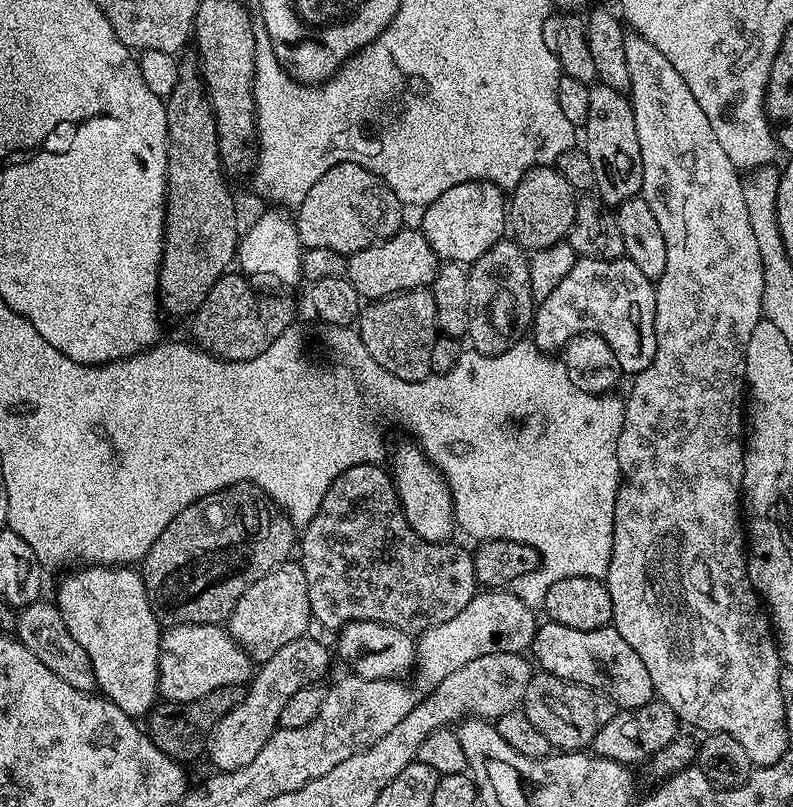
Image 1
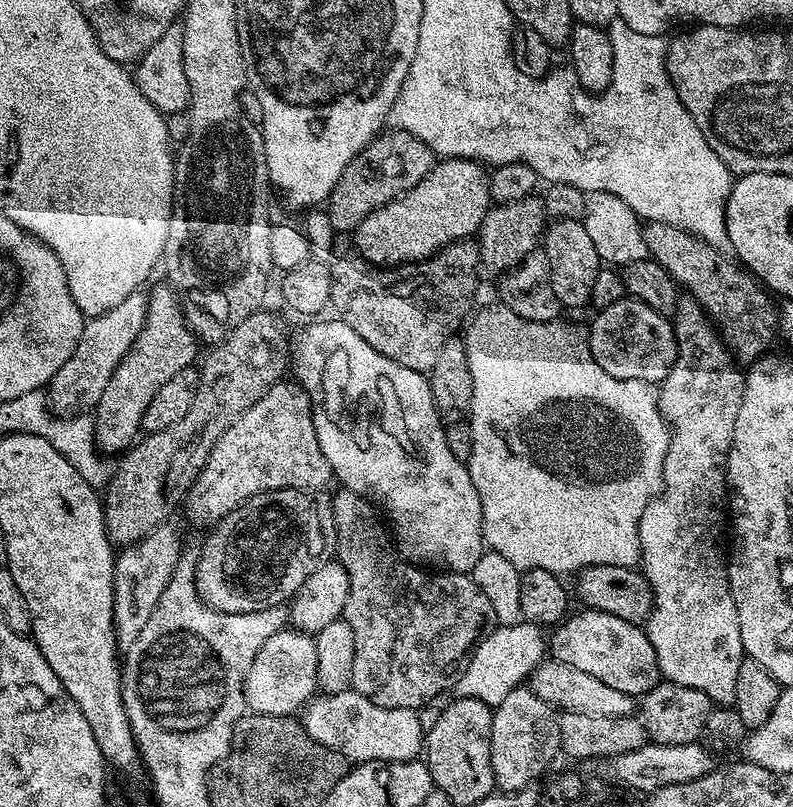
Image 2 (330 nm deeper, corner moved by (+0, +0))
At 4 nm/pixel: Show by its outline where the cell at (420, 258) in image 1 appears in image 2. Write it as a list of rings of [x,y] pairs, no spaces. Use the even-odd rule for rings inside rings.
[[[444,158],[433,163],[426,178],[422,178],[418,186],[410,189],[405,196],[400,196],[394,202],[374,210],[370,218],[362,218],[360,225],[354,229],[355,251],[363,260],[368,260],[372,264],[379,264],[382,268],[394,268],[401,264],[415,264],[430,258],[435,252],[440,252],[448,244],[475,237],[482,226],[482,218],[486,218],[493,203],[488,182],[485,165],[475,160]]]

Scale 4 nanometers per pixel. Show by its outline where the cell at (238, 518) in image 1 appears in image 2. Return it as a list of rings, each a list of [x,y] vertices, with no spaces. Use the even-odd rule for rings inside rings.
[[[278,489],[273,492],[259,493],[244,501],[242,506],[238,506],[230,514],[226,514],[224,519],[209,531],[213,532],[205,538],[204,549],[196,556],[196,589],[206,607],[226,614],[250,614],[267,608],[278,608],[285,602],[291,601],[302,586],[302,582],[306,582],[306,578],[310,578],[310,574],[314,574],[314,570],[318,570],[322,563],[320,551],[324,548],[324,532],[320,529],[320,512],[311,498],[313,497],[302,489]]]

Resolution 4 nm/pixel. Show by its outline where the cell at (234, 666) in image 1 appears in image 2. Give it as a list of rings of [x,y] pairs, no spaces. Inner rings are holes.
[[[279,632],[260,647],[250,670],[244,673],[244,703],[253,713],[262,716],[292,716],[317,695],[317,678],[318,650],[315,639],[306,632]]]

